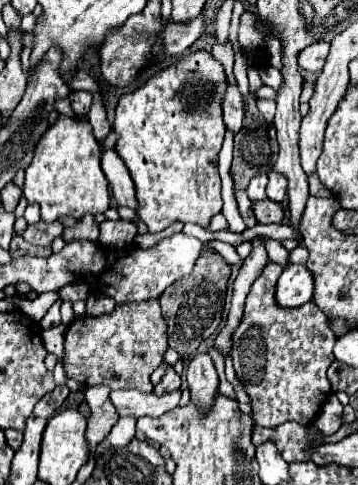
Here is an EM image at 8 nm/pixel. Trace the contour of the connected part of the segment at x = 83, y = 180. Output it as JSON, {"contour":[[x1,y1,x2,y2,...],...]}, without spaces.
{"contour":[[59,115,53,125,47,127,35,147,31,165,25,169,23,195,29,203,41,207,41,219,51,223,59,217,83,217,85,213,105,213,109,209,109,183,99,167,101,147,93,135,93,127,77,117]]}

